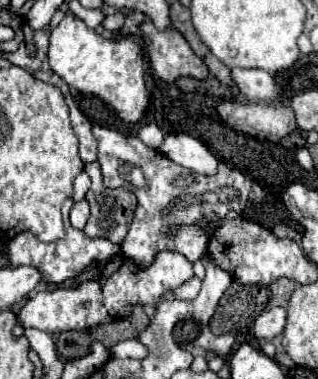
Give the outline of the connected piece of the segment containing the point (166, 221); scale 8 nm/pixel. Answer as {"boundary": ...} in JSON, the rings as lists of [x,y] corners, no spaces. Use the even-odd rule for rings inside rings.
{"boundary":[[[98,125],[92,127],[92,133],[98,141],[98,163],[102,167],[104,185],[126,187],[138,199],[122,251],[140,269],[148,269],[162,251],[182,253],[190,263],[200,261],[206,255],[210,233],[216,225],[216,219],[206,221],[206,215],[216,215],[220,219],[234,209],[242,217],[246,207],[262,205],[266,199],[274,197],[260,183],[240,171],[228,169],[224,163],[220,163],[216,175],[196,175],[146,147],[137,136],[127,136]]]}

